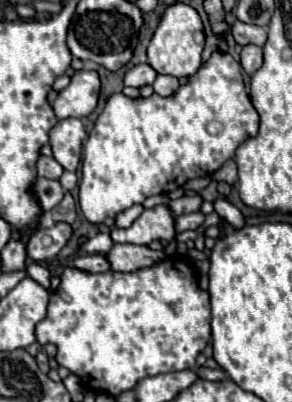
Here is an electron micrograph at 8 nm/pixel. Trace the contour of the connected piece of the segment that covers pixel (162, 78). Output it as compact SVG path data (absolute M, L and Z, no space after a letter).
M157 75L155 83L153 83L155 93L161 95L161 97L171 97L171 95L175 95L179 87L181 87L181 85L179 85L177 77L169 77L169 75Z

